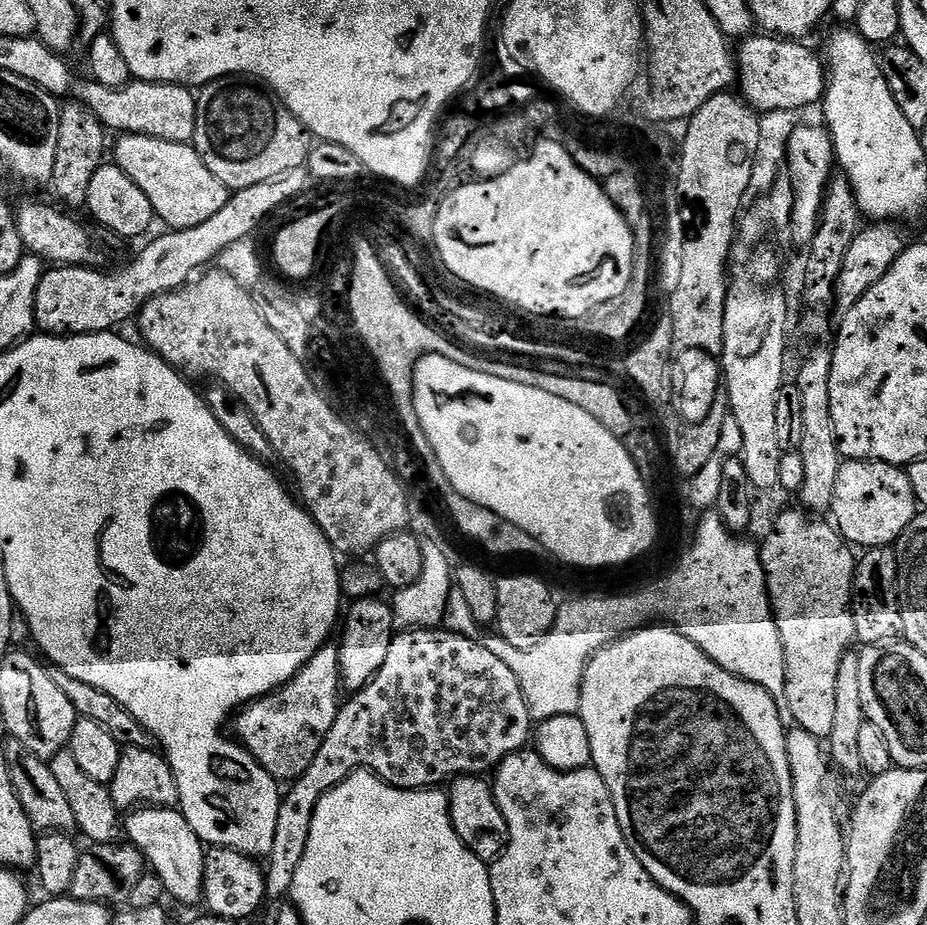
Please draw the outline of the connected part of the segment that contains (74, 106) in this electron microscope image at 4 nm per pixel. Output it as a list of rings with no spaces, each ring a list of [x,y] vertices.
[[[68,102],[61,107],[58,118],[58,150],[54,150],[54,170],[50,189],[52,188],[53,194],[61,200],[59,203],[65,209],[83,209],[87,205],[90,182],[106,160],[104,135],[106,135],[104,125],[85,104]]]

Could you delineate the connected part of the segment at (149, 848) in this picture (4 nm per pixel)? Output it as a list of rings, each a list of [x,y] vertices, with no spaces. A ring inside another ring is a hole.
[[[135,809],[125,817],[124,832],[129,843],[143,853],[151,871],[162,878],[164,891],[170,898],[182,904],[198,904],[203,899],[206,848],[181,811]]]

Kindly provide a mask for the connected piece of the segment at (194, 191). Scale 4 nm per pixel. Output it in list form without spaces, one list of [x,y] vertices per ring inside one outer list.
[[[121,135],[116,144],[114,162],[131,180],[150,198],[150,206],[155,219],[160,220],[169,229],[193,228],[202,226],[218,211],[226,206],[231,196],[231,189],[219,182],[214,174],[202,162],[192,144],[166,142],[149,136]]]

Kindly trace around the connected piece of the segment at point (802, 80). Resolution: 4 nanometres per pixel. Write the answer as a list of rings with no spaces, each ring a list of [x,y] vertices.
[[[753,34],[741,39],[739,44],[734,56],[739,72],[738,92],[748,107],[760,114],[796,112],[823,101],[826,64],[807,48],[807,43],[793,42],[775,34]]]

